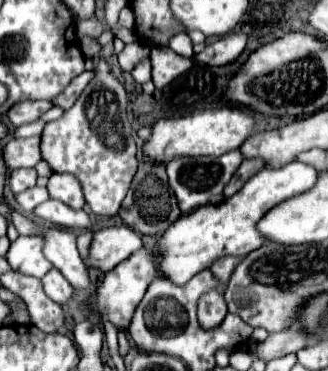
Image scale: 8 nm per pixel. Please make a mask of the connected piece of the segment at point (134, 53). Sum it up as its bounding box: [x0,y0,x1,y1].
[118,41,150,73]

